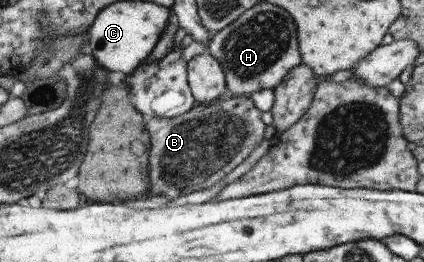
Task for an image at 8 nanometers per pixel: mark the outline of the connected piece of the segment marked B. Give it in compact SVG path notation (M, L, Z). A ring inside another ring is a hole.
M232 95L228 100L217 100L216 102L210 104L198 104L195 105L193 109L189 112L184 113L182 116L174 118L164 118L164 117L152 117L147 120L146 126L150 131L150 142L152 143L151 149L149 151L148 160L150 161L150 193L147 193L147 197L152 195L162 195L167 197L169 200L177 199L195 192L200 192L201 190L209 189L215 184L218 184L221 179L225 179L237 165L241 165L245 161L245 157L249 157L258 145L263 143L265 139L265 121L263 121L263 111L258 108L258 105L249 96L235 96Z

